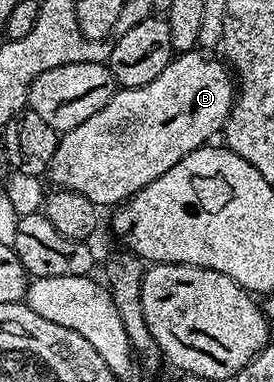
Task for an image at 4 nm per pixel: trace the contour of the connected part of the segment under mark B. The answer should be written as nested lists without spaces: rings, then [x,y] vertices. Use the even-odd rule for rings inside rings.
[[[203,52],[179,54],[172,57],[165,72],[161,72],[157,80],[149,80],[149,84],[136,90],[116,89],[115,95],[109,104],[105,104],[105,108],[101,108],[101,112],[89,116],[85,124],[66,131],[60,137],[49,171],[49,178],[55,181],[54,185],[61,190],[84,194],[100,208],[115,208],[169,172],[169,168],[189,156],[189,152],[208,145],[214,139],[211,137],[214,134],[216,137],[227,125],[237,93],[232,71],[218,57],[211,57],[215,56]]]

